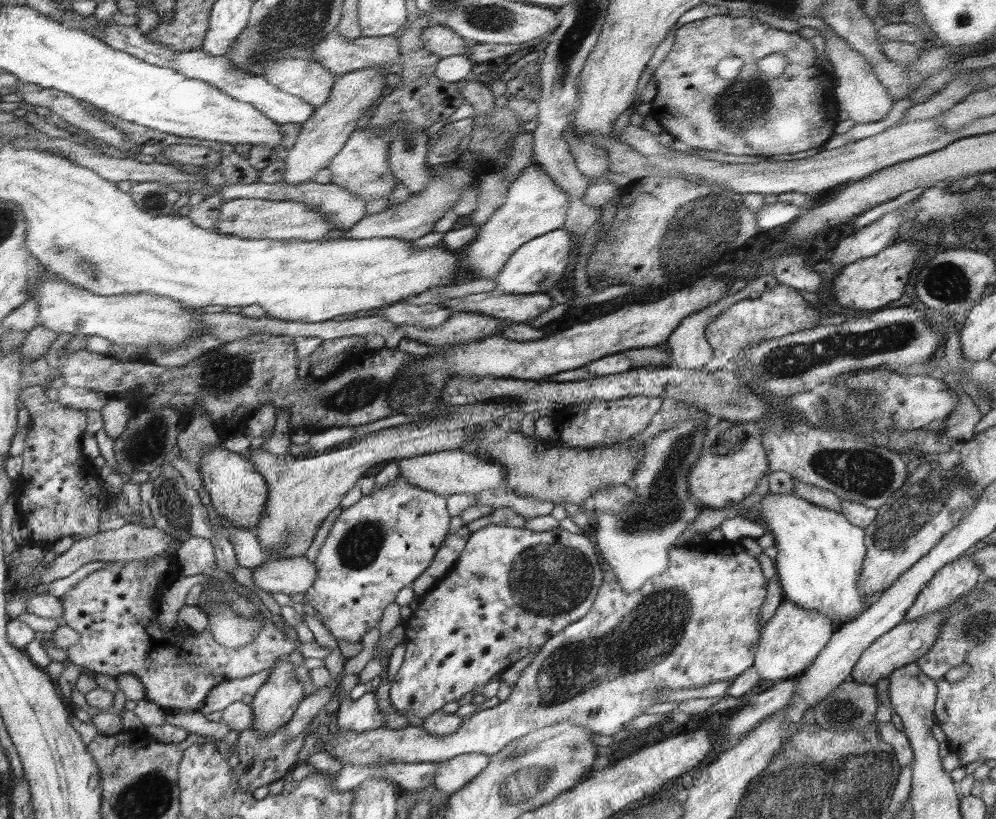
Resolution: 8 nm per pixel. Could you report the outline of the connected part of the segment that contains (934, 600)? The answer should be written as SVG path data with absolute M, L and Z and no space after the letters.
M966 555L939 568L906 611L904 621L912 622L921 616L938 612L951 606L961 596L970 594L980 582L978 565L971 555Z

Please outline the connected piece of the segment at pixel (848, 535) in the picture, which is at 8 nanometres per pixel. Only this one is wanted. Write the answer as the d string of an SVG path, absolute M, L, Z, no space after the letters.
M796 494L764 495L760 510L754 514L756 522L764 525L770 534L775 535L775 547L778 549L776 573L780 586L784 589L783 598L806 610L813 610L827 616L838 628L844 624L840 618L846 618L862 610L870 598L861 592L859 580L863 574L863 562L867 556L866 530L855 526L846 515L828 510L807 502Z

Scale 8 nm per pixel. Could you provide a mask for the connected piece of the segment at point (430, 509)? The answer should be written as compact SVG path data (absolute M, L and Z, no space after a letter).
M398 476L396 480L388 483L382 489L374 490L374 493L363 495L363 498L353 506L343 510L343 513L336 518L334 526L330 528L328 536L322 544L315 567L318 569L318 576L312 584L312 588L304 595L309 602L309 605L317 610L322 617L321 623L329 630L334 638L339 640L346 640L346 642L357 643L366 632L370 632L372 628L378 627L380 619L382 618L384 609L395 601L397 594L402 588L409 584L414 584L431 566L431 562L435 558L435 554L442 546L443 542L448 537L448 522L450 522L450 514L448 514L448 503L446 503L447 495L438 495L434 491L423 490L423 488L412 486L404 477Z

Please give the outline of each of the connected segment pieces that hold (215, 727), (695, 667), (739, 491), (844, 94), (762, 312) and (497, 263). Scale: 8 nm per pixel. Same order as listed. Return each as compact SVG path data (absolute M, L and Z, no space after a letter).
M180 711L166 713L166 725L176 726L189 734L206 735L214 739L223 739L230 728L223 722L214 722L200 711Z
M704 540L699 543L686 543L676 546L670 550L670 565L664 574L652 578L638 592L626 592L619 584L619 580L612 572L606 569L604 574L604 585L600 586L598 598L591 606L590 612L586 617L582 617L579 621L568 625L566 629L561 630L551 640L546 642L537 652L532 662L522 672L516 684L513 685L512 692L508 698L497 705L497 707L486 708L479 713L474 714L469 720L464 720L464 724L456 733L444 736L432 735L420 726L408 726L404 730L390 730L390 728L378 728L372 731L364 731L355 733L354 731L338 731L332 730L332 734L325 740L323 750L329 752L344 764L362 764L376 765L379 762L394 762L394 763L412 763L418 762L444 762L455 756L468 753L487 754L489 756L499 753L503 748L506 748L512 741L518 738L526 737L527 734L545 727L558 724L560 722L570 721L576 725L588 728L588 731L596 734L611 735L615 732L625 730L625 724L634 720L636 717L645 714L645 710L659 702L659 698L655 696L658 691L664 689L676 690L679 688L700 688L713 682L721 680L733 681L737 676L740 676L745 670L752 667L754 662L754 652L756 652L756 642L758 642L758 612L760 606L768 606L768 586L772 586L772 578L768 578L768 574L764 574L764 562L760 562L760 558L756 558L756 554L752 554L752 550L748 550L748 546L744 546L742 540L722 541Z
M716 419L707 432L704 448L696 466L692 466L691 494L706 509L726 509L751 495L763 477L773 477L771 460L764 444L764 432L758 423Z
M819 32L818 35L823 35L826 39L829 70L834 73L837 80L836 102L840 104L842 113L847 115L847 124L855 122L868 124L868 122L880 122L886 119L895 102L876 76L871 62L861 52L852 50L850 44L838 34Z
M778 284L772 289L766 289L757 299L742 299L730 308L721 312L706 325L706 341L712 347L712 358L703 364L703 371L731 371L732 359L741 350L755 346L763 340L786 337L804 329L816 326L816 321L824 318L814 305L802 297L795 287Z
M529 165L510 183L505 203L476 230L474 241L463 250L468 278L495 279L523 245L544 234L562 229L569 206L569 194L541 167Z

